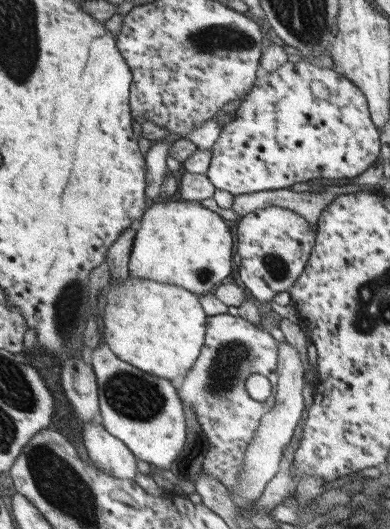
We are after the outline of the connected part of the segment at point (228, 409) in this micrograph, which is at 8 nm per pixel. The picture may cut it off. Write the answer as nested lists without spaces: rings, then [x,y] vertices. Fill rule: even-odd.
[[[231,314],[208,316],[205,342],[193,368],[182,379],[180,399],[193,409],[208,441],[202,470],[228,486],[237,486],[237,474],[243,468],[247,444],[254,439],[262,418],[274,406],[274,396],[258,401],[247,389],[246,379],[250,374],[266,376],[276,389],[278,379],[279,342],[261,324],[256,325]]]

